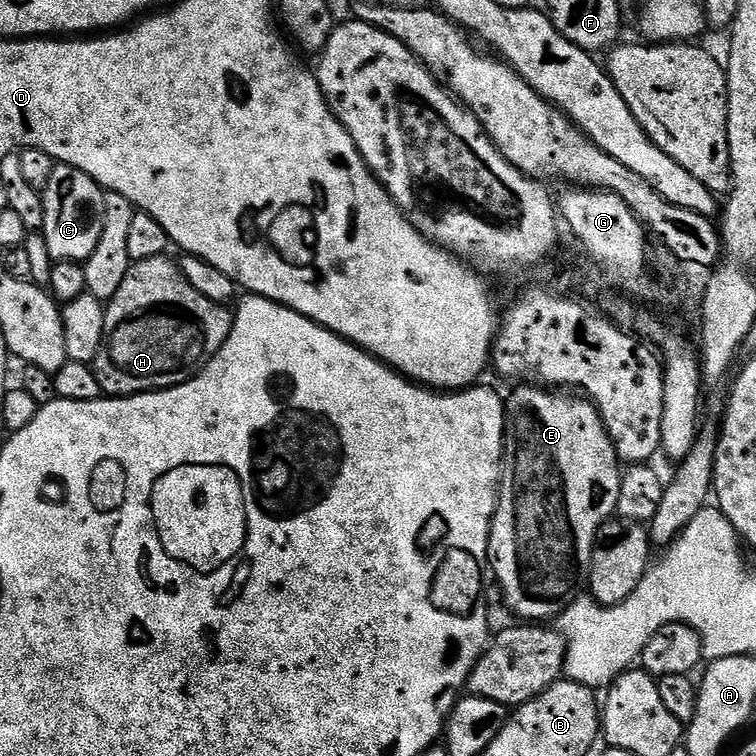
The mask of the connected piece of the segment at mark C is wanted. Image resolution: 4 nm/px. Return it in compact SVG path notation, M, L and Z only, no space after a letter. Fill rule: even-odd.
M57 163L50 182L43 190L44 227L42 235L46 242L46 250L50 250L53 262L58 260L74 260L83 262L94 254L98 246L98 238L102 238L102 226L106 222L105 189L101 188L90 174L82 174L69 164Z

